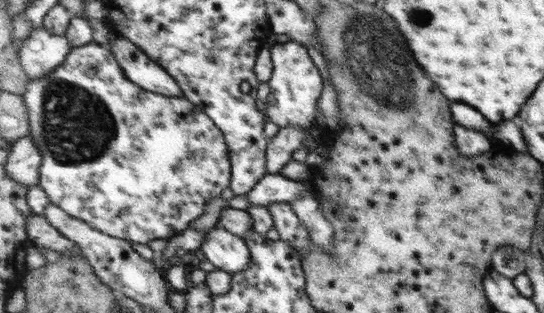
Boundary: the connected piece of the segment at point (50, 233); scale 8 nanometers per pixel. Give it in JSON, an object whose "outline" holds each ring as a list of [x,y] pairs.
{"outline":[[[45,215],[29,216],[27,222],[28,236],[30,244],[40,248],[48,248],[58,252],[67,252],[68,250],[75,250],[75,252],[82,253],[78,244],[73,240],[63,236],[45,217]]]}

